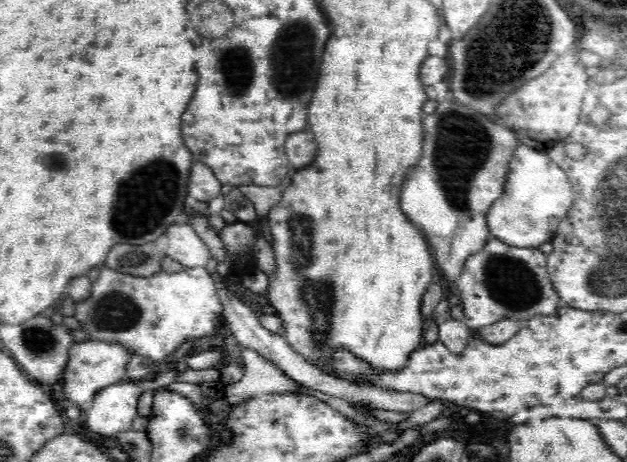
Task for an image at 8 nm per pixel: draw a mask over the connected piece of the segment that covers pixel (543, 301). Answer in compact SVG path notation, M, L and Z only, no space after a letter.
M490 238L486 246L466 260L455 284L464 310L462 320L470 330L492 325L504 318L519 318L526 323L531 317L556 313L560 305L559 295L549 278L547 255L539 248L510 248L496 239Z

